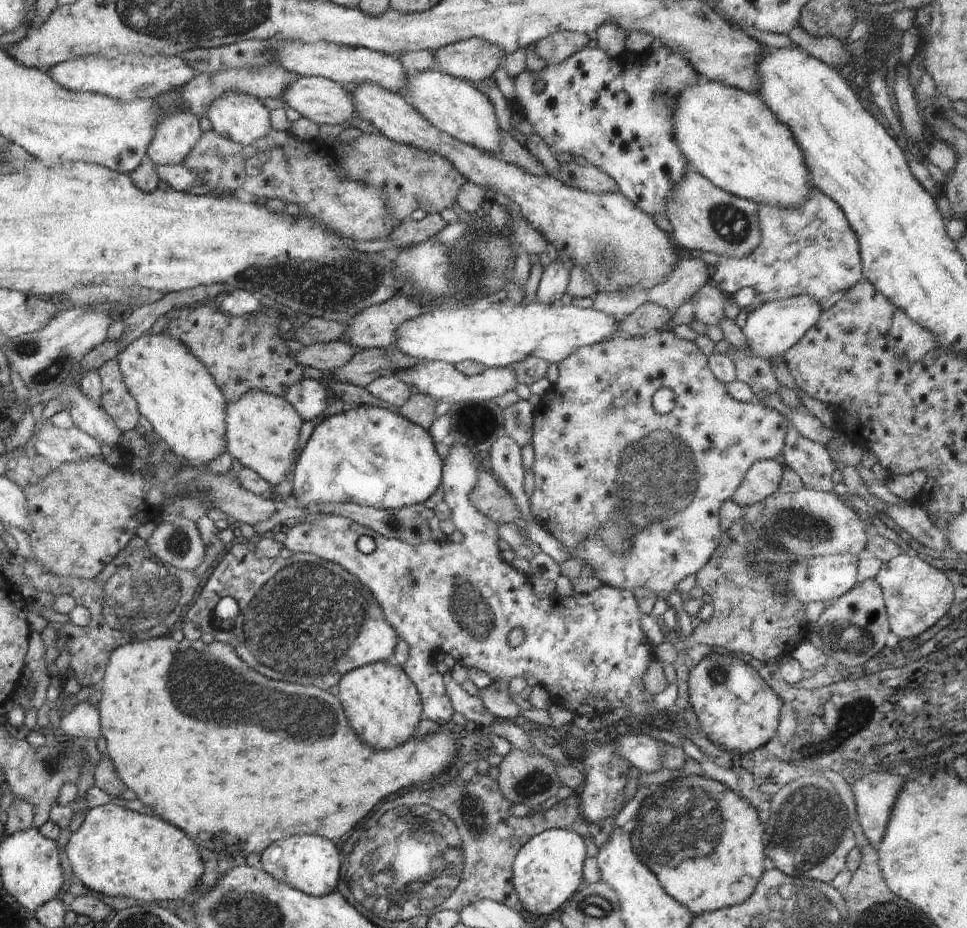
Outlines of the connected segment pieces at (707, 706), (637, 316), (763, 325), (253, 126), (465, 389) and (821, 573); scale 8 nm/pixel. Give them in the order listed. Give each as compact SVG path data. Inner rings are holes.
M712 653L692 668L689 676L689 704L700 722L700 730L721 749L749 753L767 744L779 732L784 702L758 672L742 659Z
M653 302L641 304L633 313L623 316L619 320L621 330L620 336L626 338L637 337L650 330L672 331L672 316L674 312L667 308L658 306Z
M800 295L787 299L780 299L769 303L761 303L758 308L748 315L742 329L748 339L751 351L766 360L770 356L780 356L792 348L816 323L820 320L823 310L821 302L808 295Z
M229 93L215 100L207 112L213 130L242 146L250 146L273 129L270 110L252 95Z
M424 361L414 364L412 368L395 373L403 383L409 384L418 393L431 396L436 402L444 401L452 405L453 403L462 402L468 399L477 401L494 400L495 398L505 395L507 392L515 391L518 384L515 368L513 365L488 369L482 374L467 377L462 374L455 365L448 364L444 361Z
M852 553L842 555L830 555L827 557L817 556L811 559L804 558L798 563L792 562L791 577L789 578L789 589L803 603L828 602L832 598L840 598L846 594L857 583L856 569L860 557Z

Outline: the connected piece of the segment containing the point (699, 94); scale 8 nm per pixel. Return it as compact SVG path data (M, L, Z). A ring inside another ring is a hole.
M700 74L699 81L690 89L683 90L683 92L684 94L680 94L680 98L676 100L676 114L674 114L673 123L675 124L675 139L683 150L690 169L706 177L714 186L720 187L734 196L755 202L758 205L795 209L796 207L801 207L811 197L812 190L817 187L815 186L811 170L807 165L803 150L796 142L794 135L791 136L791 130L783 122L780 122L779 118L776 118L776 115L769 110L766 103L758 95L753 95L725 84L712 82Z

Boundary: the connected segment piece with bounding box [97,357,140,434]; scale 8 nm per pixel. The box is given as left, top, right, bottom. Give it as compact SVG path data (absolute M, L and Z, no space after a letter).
M112 357L97 370L103 390L100 406L108 413L115 425L123 432L134 430L139 423L139 408L126 388L118 361Z

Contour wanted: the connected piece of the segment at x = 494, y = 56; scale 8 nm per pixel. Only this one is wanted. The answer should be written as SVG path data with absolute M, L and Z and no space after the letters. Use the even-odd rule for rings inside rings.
M480 37L464 39L432 52L438 70L474 86L490 79L506 58L501 46Z

